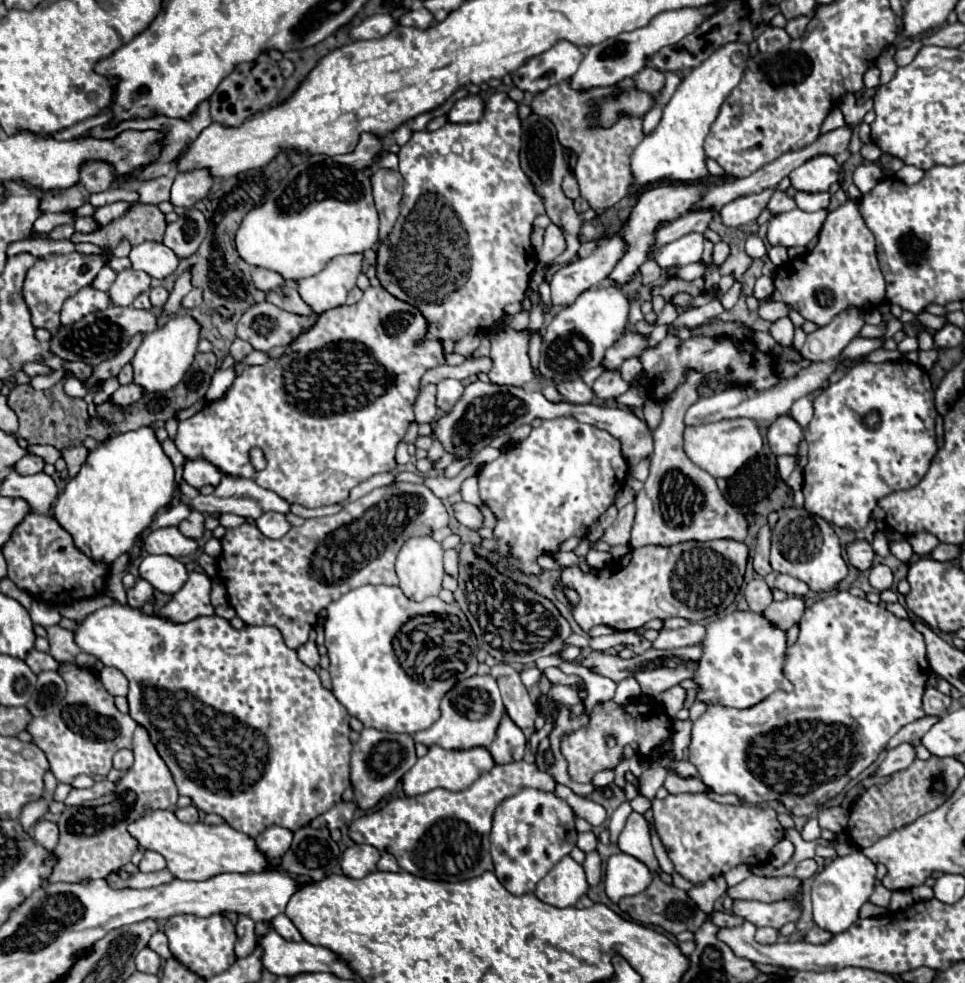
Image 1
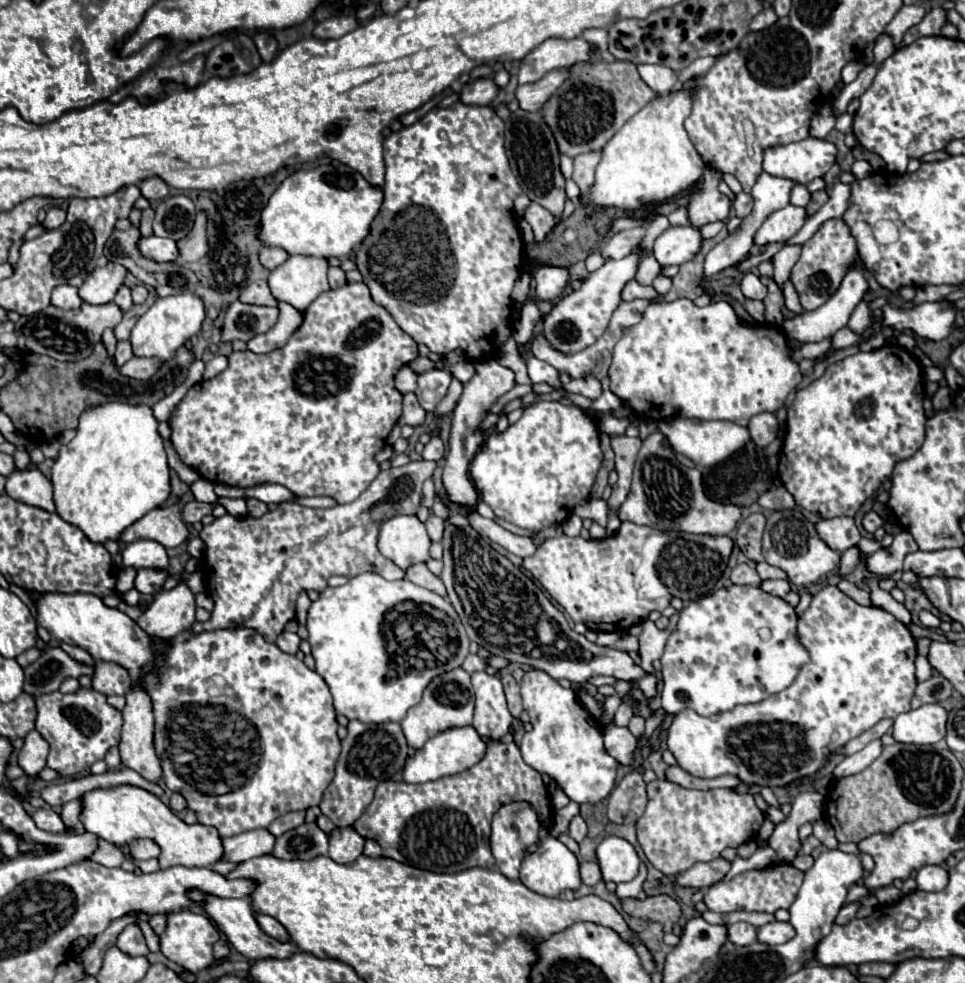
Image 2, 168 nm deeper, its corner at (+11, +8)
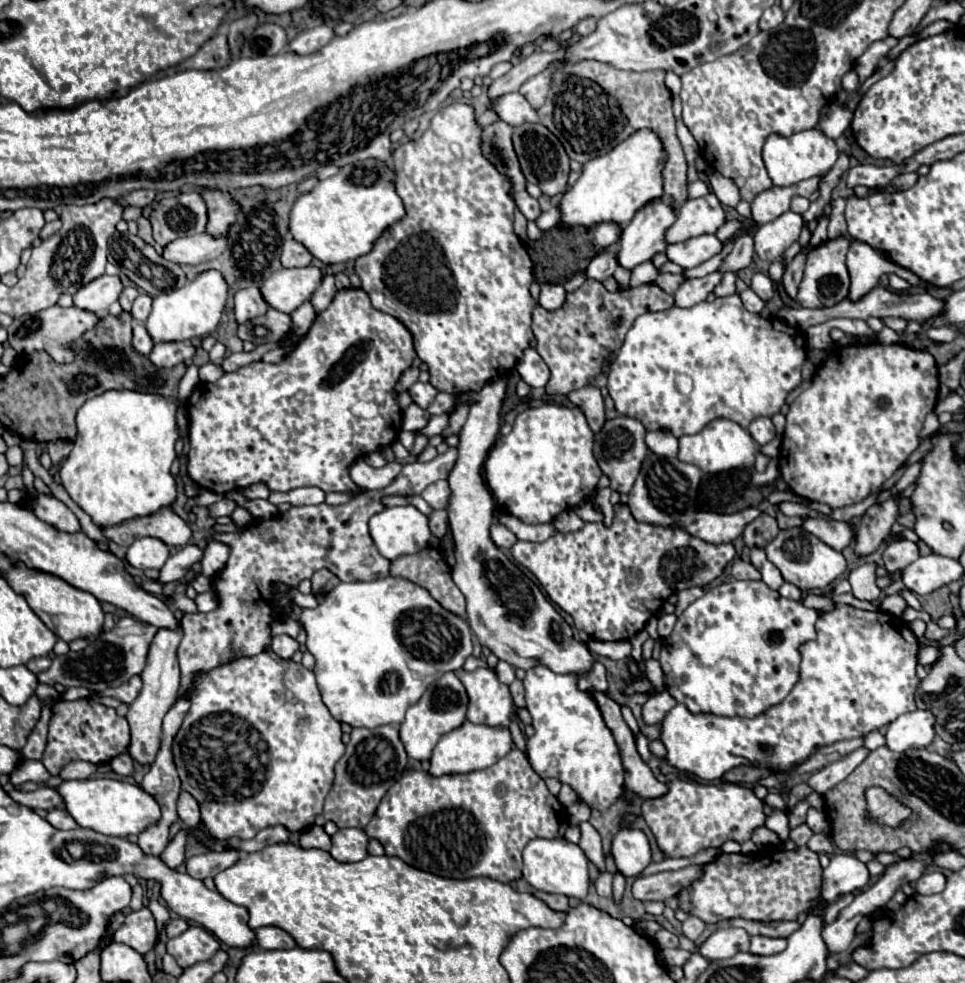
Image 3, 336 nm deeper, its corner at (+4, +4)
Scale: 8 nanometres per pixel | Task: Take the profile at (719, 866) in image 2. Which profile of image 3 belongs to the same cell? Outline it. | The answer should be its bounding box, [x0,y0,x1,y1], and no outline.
[632,864,704,902]

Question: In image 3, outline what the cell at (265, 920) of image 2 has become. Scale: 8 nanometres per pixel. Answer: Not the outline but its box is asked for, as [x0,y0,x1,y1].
[256,926,296,950]

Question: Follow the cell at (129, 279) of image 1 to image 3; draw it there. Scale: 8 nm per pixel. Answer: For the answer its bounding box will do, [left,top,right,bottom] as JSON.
[74,274,124,316]

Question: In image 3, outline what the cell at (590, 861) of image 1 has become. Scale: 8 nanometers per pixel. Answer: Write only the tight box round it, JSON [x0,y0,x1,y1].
[594,872,612,896]

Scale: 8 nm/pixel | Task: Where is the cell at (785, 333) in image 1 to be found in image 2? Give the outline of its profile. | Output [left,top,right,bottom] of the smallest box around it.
[745,300,765,324]

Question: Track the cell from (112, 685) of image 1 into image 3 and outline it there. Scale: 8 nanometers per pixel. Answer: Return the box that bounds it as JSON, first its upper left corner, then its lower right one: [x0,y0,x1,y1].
[100,676,142,704]

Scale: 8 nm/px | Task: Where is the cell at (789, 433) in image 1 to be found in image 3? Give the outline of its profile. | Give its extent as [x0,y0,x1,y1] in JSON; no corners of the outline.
[748,418,776,446]

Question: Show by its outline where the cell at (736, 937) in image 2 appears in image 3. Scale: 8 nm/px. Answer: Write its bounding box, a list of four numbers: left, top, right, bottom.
[700,928,750,960]

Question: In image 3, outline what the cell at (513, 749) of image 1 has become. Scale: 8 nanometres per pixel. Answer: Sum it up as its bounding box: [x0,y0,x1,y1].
[456,668,514,728]

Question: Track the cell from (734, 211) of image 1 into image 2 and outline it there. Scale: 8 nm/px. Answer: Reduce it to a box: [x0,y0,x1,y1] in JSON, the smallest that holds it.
[687,168,731,228]

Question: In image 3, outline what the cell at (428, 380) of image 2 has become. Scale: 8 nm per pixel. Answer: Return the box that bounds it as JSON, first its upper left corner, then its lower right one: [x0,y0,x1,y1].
[410,382,438,408]

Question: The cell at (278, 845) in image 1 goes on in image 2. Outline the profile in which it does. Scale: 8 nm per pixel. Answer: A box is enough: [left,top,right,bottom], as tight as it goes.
[223,830,275,862]

